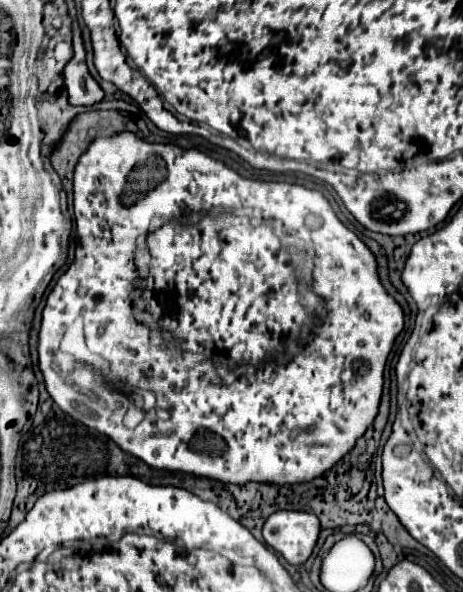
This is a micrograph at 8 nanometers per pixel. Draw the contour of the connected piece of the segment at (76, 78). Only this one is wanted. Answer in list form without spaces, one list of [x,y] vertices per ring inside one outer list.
[[[74,22],[72,40],[74,40],[74,56],[66,64],[64,74],[62,74],[64,76],[64,88],[70,94],[70,102],[74,106],[90,106],[90,104],[100,102],[104,98],[104,92],[88,72],[86,50],[84,50],[78,22]]]

